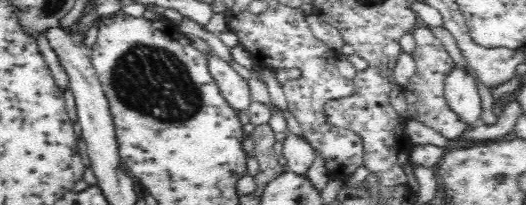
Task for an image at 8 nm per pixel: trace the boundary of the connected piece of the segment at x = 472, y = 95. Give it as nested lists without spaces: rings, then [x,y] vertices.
[[[455,66],[445,76],[443,93],[450,108],[472,126],[481,113],[482,100],[476,78],[464,68]]]

